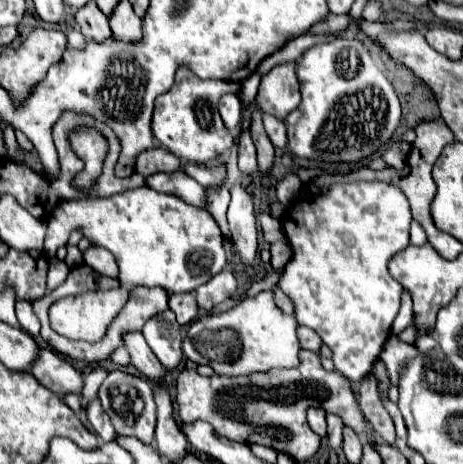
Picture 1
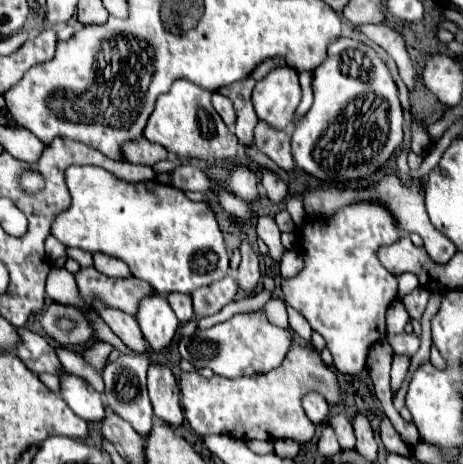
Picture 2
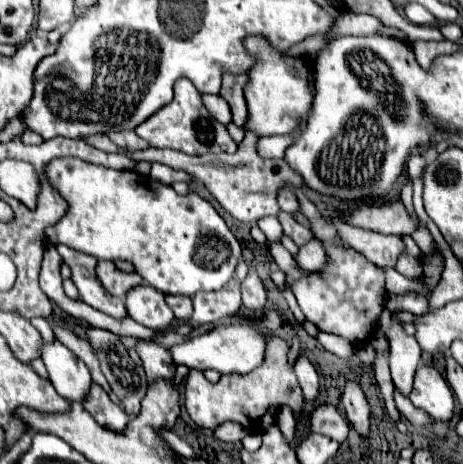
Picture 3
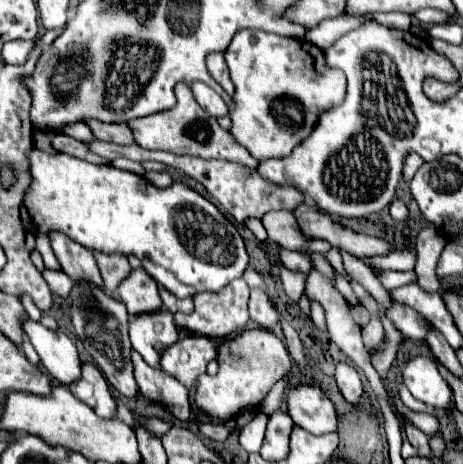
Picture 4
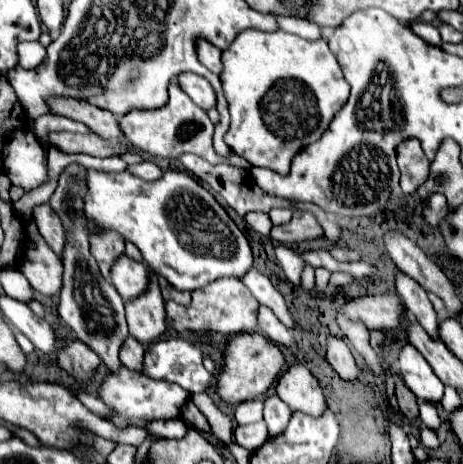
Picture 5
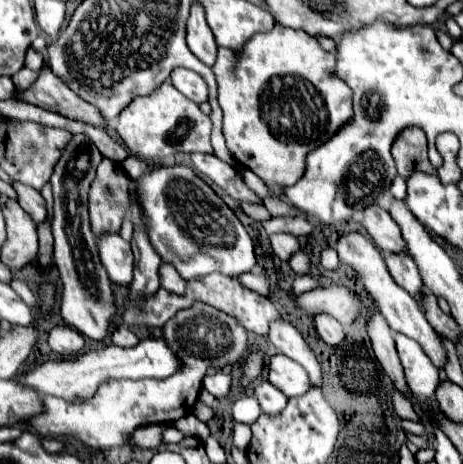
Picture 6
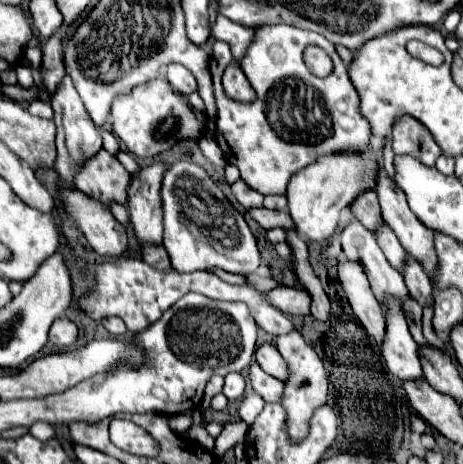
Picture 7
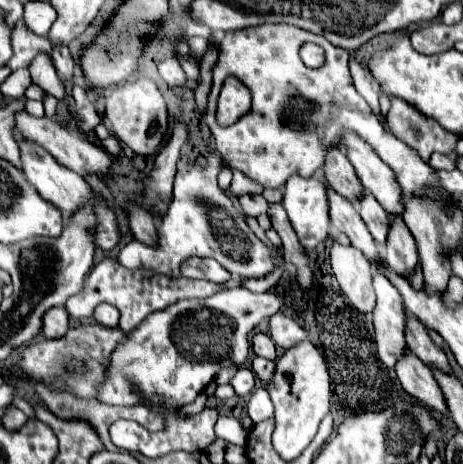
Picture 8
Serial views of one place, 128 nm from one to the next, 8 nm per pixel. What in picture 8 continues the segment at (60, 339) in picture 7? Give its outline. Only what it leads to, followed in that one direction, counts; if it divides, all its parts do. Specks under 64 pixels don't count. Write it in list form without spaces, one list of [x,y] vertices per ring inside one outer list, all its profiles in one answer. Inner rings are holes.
[[[50,308],[42,318],[42,336],[60,338],[68,330],[68,312],[64,308]]]

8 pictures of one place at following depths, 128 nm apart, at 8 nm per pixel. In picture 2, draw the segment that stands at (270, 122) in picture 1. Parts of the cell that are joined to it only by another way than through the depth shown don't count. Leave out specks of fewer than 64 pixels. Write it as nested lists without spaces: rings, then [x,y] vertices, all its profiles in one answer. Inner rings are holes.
[[[258,122],[254,128],[254,148],[272,158],[282,170],[294,170],[294,160],[290,154],[290,136],[284,130],[268,128],[268,124]]]

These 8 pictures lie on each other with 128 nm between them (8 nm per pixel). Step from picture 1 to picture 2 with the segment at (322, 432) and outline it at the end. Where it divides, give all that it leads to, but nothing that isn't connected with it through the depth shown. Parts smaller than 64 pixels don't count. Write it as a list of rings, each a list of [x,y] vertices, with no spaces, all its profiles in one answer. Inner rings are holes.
[[[312,390],[312,392],[304,394],[302,406],[304,406],[304,412],[308,414],[308,418],[314,424],[320,424],[320,422],[324,422],[328,418],[328,402],[320,392]]]

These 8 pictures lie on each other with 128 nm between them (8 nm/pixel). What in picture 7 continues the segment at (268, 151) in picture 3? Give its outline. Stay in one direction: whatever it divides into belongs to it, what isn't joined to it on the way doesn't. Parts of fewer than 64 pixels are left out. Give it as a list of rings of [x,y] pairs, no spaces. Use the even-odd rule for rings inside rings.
[[[150,80],[132,88],[128,94],[116,96],[112,102],[112,128],[116,136],[126,144],[128,152],[140,158],[156,156],[176,144],[180,138],[200,140],[204,134],[202,120],[196,118],[196,112],[190,108],[188,100],[172,90],[166,80]]]

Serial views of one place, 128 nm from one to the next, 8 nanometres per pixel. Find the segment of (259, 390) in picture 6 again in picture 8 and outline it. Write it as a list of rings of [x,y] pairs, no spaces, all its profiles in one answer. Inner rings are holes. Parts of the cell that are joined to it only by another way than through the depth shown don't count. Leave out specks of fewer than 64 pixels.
[[[254,356],[254,360],[252,360],[252,370],[254,370],[254,374],[256,374],[264,384],[268,384],[268,382],[272,380],[274,362],[272,362],[272,360],[268,360],[268,358]]]

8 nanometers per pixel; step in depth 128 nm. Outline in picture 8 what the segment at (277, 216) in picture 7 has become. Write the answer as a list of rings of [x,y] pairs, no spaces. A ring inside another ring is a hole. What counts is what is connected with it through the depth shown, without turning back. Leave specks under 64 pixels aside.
[[[242,194],[238,196],[238,202],[244,210],[244,214],[250,214],[250,216],[260,216],[260,214],[266,214],[268,212],[268,202],[264,200],[264,196],[250,196],[250,194]]]

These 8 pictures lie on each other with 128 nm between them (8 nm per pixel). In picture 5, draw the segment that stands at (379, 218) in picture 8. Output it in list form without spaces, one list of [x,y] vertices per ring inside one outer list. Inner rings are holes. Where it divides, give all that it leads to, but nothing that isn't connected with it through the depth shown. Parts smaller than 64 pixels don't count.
[[[400,270],[396,272],[396,292],[402,298],[406,310],[416,316],[416,320],[424,326],[424,330],[430,332],[432,336],[440,338],[436,332],[438,316],[428,300],[428,292],[416,280],[412,280],[408,274],[404,274]]]

